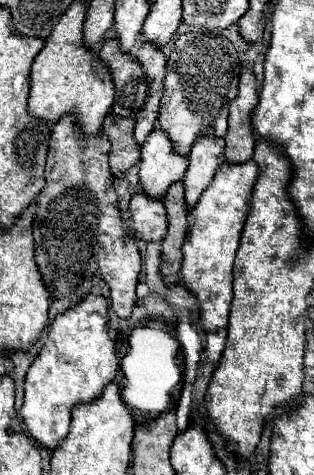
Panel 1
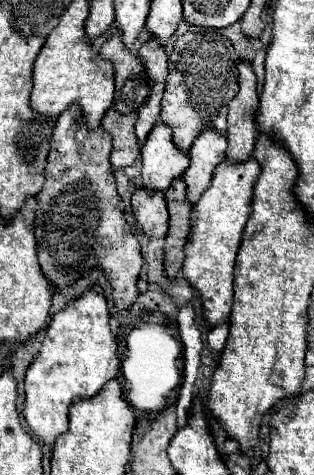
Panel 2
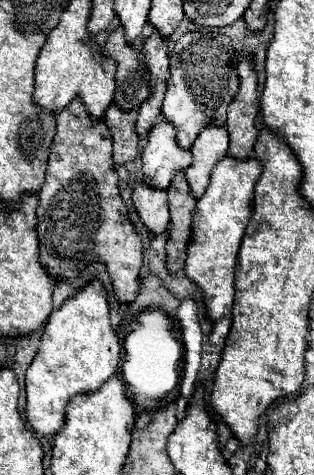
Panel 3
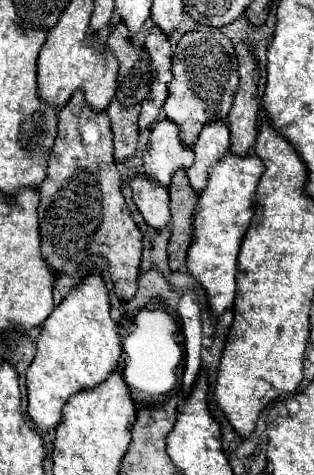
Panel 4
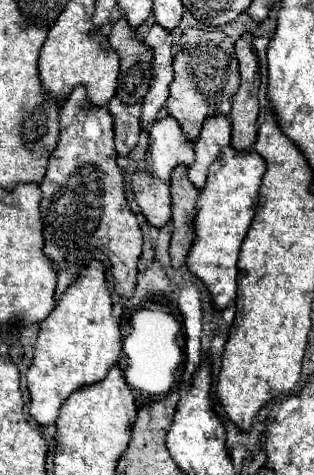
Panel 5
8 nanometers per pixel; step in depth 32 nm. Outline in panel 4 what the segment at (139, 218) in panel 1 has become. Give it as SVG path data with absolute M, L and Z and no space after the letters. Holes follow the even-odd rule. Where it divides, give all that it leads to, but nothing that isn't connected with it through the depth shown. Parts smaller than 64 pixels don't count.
M134 176L130 180L130 188L134 192L134 202L142 212L146 224L150 224L156 230L162 230L170 222L168 188L156 184L156 180L148 176Z

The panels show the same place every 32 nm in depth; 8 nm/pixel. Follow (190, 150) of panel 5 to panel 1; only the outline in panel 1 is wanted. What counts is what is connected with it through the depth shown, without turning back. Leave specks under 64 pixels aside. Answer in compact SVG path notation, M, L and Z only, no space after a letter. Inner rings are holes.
M154 128L142 144L140 182L148 196L162 198L170 184L184 178L188 158L172 152L172 144L164 128Z

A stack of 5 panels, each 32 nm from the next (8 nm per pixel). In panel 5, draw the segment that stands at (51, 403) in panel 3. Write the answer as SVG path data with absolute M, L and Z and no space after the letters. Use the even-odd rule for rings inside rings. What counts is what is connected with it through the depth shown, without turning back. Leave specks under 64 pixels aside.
M92 260L84 266L68 290L60 296L52 314L42 320L34 344L34 360L26 372L30 390L30 414L38 424L54 424L62 402L78 388L102 380L122 354L120 322L112 316L112 294L106 286L104 264Z

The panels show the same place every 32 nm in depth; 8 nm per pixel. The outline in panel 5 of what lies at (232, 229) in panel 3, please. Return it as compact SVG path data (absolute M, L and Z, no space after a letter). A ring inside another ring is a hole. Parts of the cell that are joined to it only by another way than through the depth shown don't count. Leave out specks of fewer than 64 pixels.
M228 146L224 152L220 152L218 160L212 162L206 186L200 190L196 204L196 240L190 248L186 264L190 272L208 286L218 310L224 310L236 298L238 252L256 212L264 172L266 162L254 150L236 152L232 146Z

